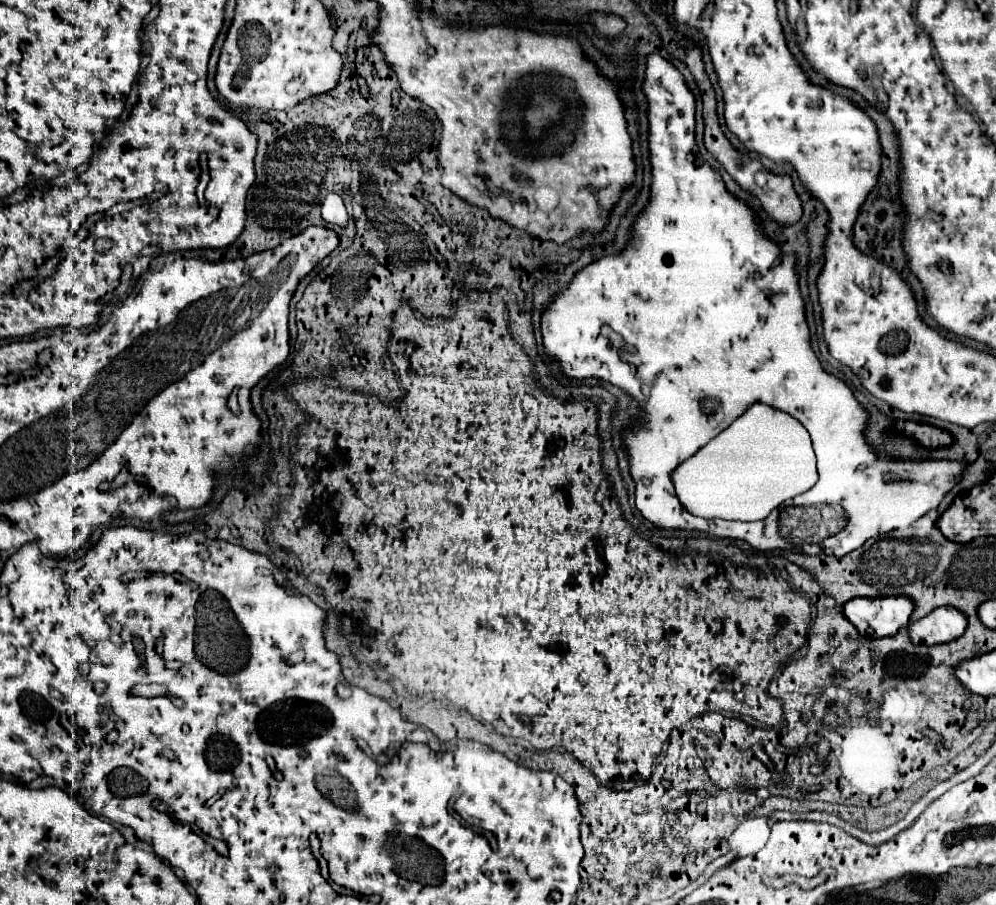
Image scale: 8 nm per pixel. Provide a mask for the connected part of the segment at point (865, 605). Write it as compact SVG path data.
M857 597L843 605L845 617L863 637L891 637L909 623L915 609L911 597Z

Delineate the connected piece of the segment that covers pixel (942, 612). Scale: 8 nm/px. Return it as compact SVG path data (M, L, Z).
M937 607L927 617L909 625L909 635L913 643L921 645L939 645L949 643L963 635L967 629L967 619L957 607Z

